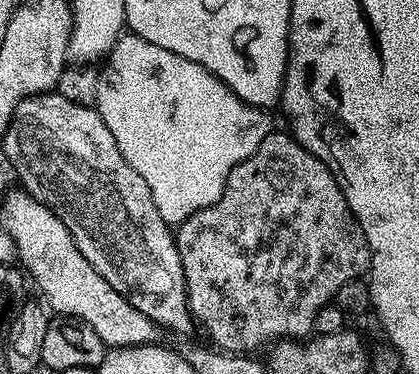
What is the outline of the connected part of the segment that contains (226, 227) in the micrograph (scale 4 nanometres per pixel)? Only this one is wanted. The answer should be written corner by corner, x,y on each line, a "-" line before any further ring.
271,131
259,147
243,163
239,163
227,175
227,183
223,187
223,195
211,203
211,207
203,207
195,211
186,221
176,226
175,236
179,259
183,263
185,276
185,290
189,300
189,311
194,322
205,328
205,333
210,337
212,344
218,350
226,353
239,353
242,355
256,354
256,349
264,350
270,343
282,339
305,339
314,332
317,316
323,306
330,304
336,298
339,287
348,281
364,278
369,271
369,244
363,235
363,227
355,219
335,175
311,151
307,151
288,132

